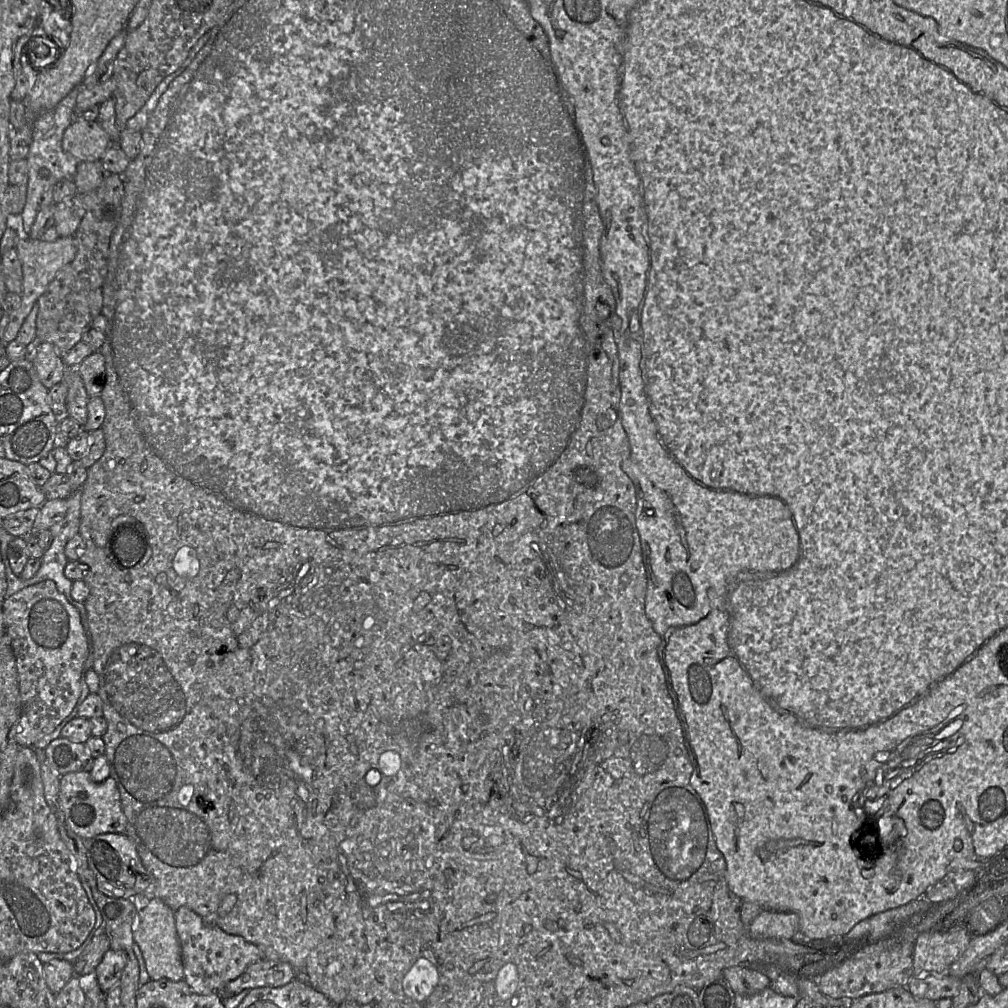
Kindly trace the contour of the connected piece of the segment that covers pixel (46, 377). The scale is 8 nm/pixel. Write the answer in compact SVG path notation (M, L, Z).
M41 343L33 363L40 381L47 389L50 390L54 385L64 381L66 366L51 343Z

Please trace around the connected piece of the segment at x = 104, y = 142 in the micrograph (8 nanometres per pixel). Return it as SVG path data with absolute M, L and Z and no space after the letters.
M75 117L62 140L64 151L80 162L101 159L110 145L111 139L99 122L82 117Z

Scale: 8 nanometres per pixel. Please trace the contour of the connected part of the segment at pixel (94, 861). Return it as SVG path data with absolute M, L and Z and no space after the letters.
M104 833L84 839L88 868L94 874L96 887L102 894L131 900L139 895L152 881L144 868L135 845L124 833Z

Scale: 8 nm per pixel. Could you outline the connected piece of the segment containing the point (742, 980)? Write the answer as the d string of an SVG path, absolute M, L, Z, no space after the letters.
M738 965L725 969L727 980L735 994L751 996L770 988L770 980L753 966Z

